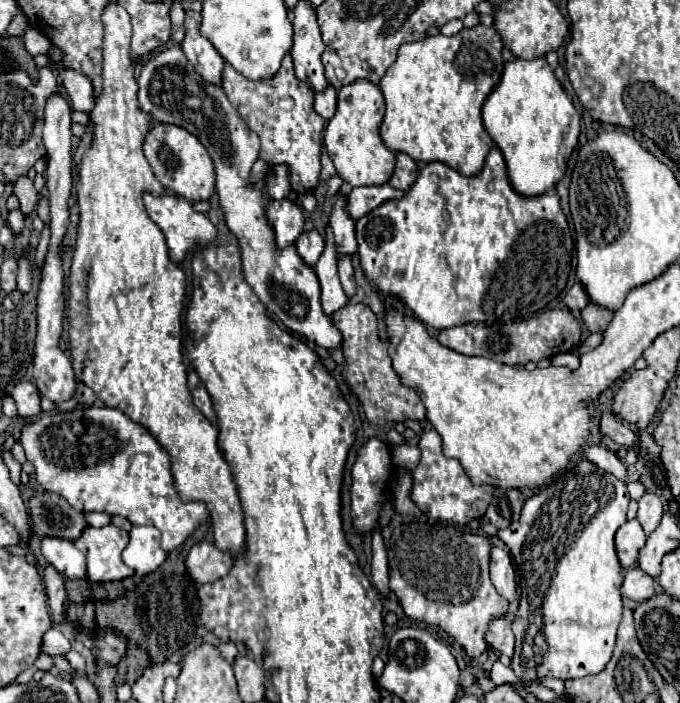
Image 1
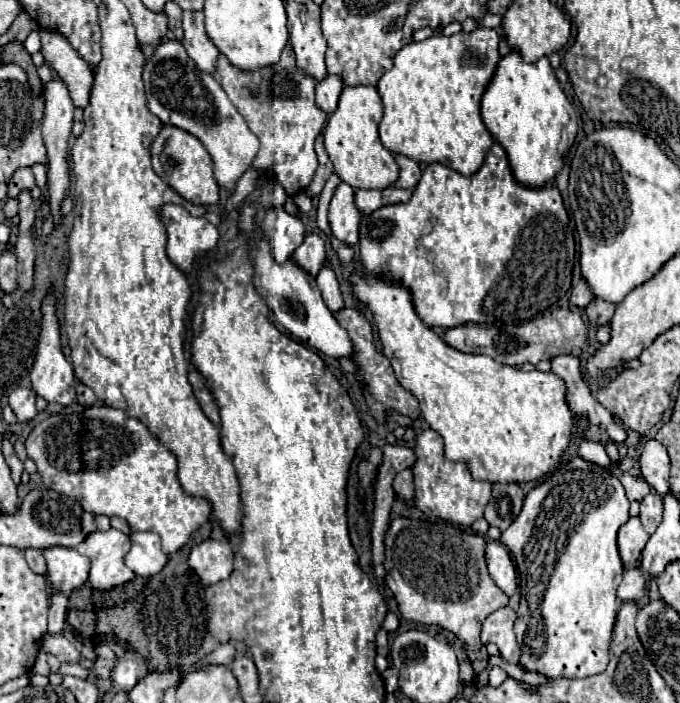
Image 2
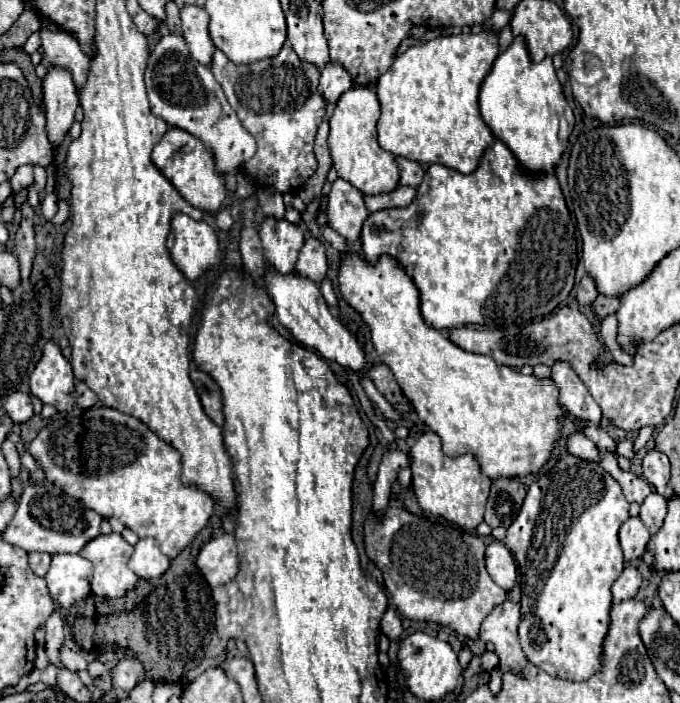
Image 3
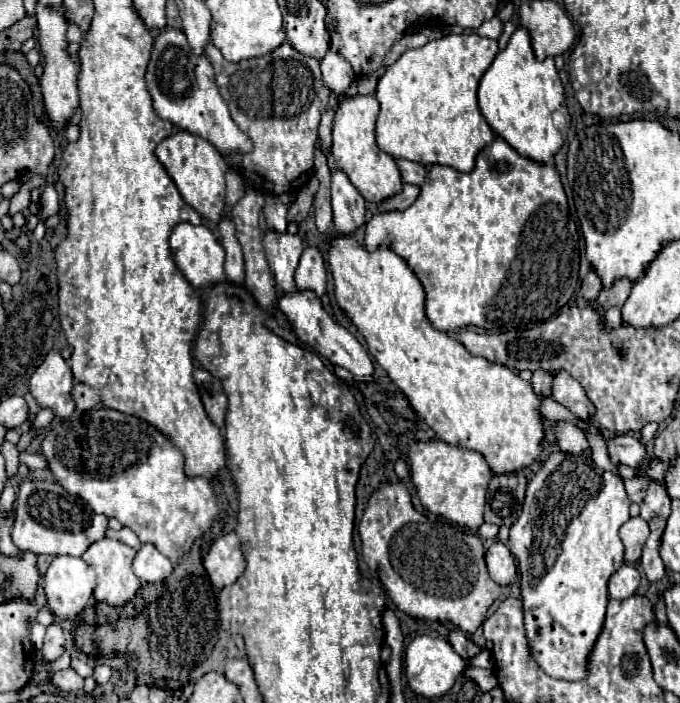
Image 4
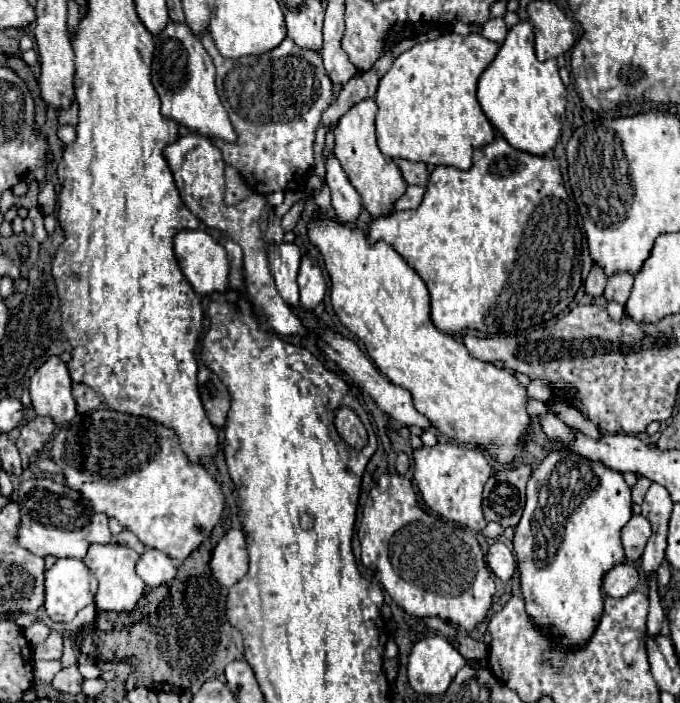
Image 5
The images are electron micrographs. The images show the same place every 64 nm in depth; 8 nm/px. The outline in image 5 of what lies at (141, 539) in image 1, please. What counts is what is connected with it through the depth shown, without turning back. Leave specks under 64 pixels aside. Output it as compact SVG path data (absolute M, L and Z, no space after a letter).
M148 548L140 560L136 562L136 574L150 586L156 588L160 584L168 584L176 576L176 564L162 552Z

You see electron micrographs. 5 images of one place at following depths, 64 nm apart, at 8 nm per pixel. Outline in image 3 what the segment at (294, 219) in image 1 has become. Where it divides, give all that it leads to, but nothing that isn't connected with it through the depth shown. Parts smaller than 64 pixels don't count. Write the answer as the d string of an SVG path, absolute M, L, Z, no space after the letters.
M264 218L260 226L260 238L264 248L264 258L278 272L292 272L298 252L304 244L304 232L300 226L290 224L286 218Z

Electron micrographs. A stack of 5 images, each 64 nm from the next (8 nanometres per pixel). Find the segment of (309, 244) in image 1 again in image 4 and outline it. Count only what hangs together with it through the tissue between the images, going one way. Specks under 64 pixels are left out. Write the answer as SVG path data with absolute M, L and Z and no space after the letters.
M304 248L296 268L296 286L300 290L314 290L318 296L326 292L326 268L322 252L318 248Z

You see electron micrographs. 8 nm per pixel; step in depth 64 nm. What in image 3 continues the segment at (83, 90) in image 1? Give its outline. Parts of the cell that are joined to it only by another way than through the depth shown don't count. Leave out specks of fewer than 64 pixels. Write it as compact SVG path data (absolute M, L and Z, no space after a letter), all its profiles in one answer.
M40 28L40 38L42 38L42 52L48 64L66 68L72 74L76 92L80 92L80 88L84 86L84 76L88 76L90 58L80 50L78 42L62 30Z

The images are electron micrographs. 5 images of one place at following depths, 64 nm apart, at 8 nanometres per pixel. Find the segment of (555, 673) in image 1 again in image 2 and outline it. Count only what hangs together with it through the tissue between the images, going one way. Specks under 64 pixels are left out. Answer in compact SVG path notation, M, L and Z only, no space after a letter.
M572 458L528 492L520 516L502 532L500 540L512 552L520 576L522 598L514 634L520 646L518 666L522 670L540 672L548 678L584 678L606 670L618 616L616 588L624 572L616 532L630 518L628 504L624 486L614 474L582 458Z

